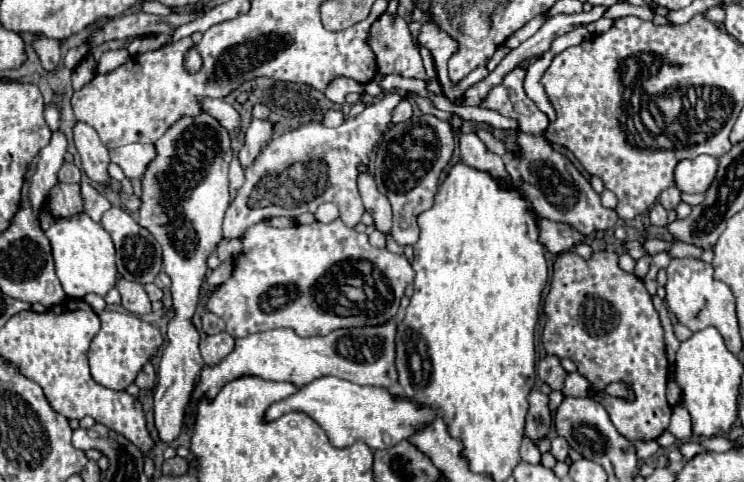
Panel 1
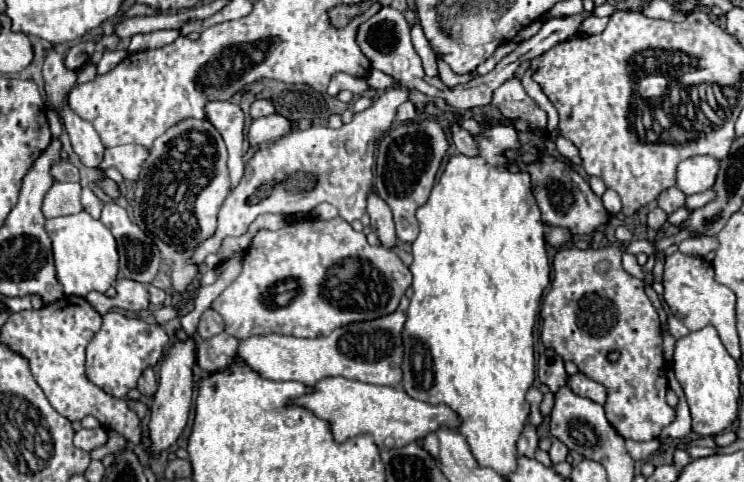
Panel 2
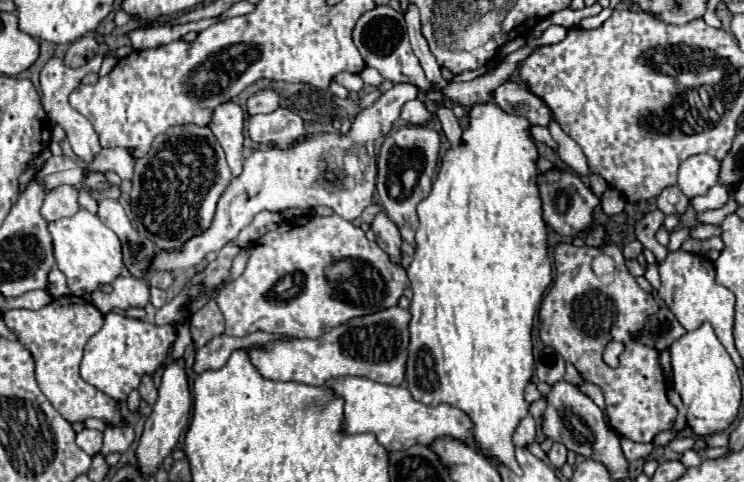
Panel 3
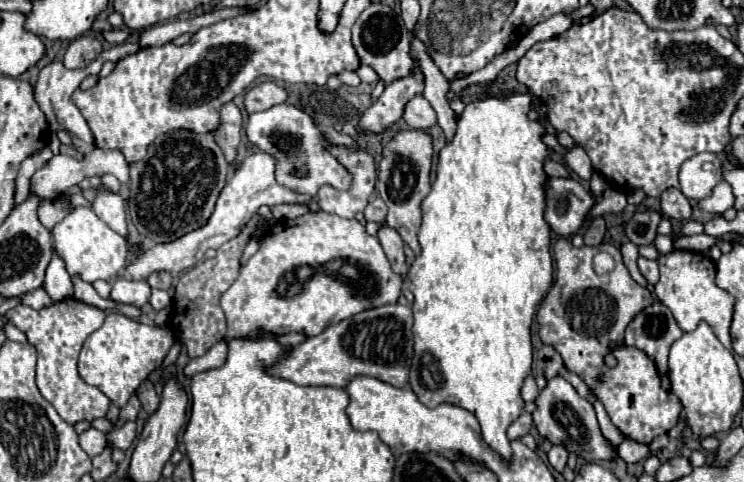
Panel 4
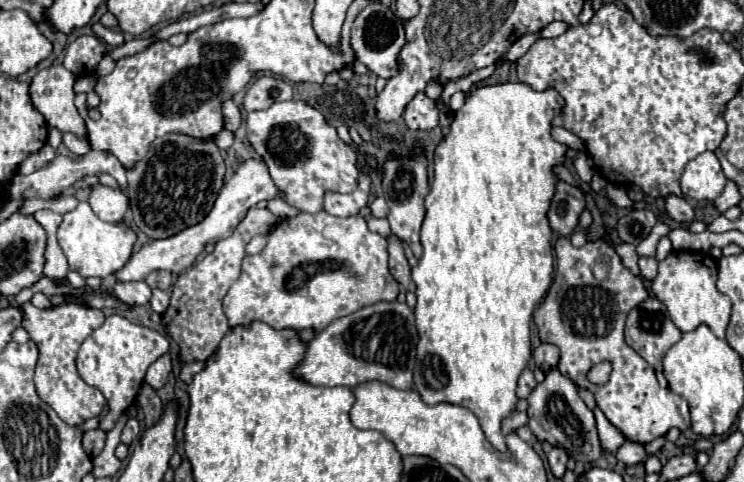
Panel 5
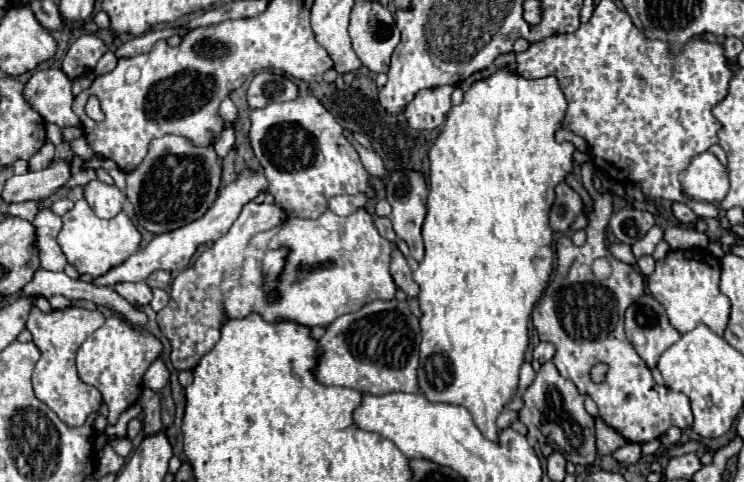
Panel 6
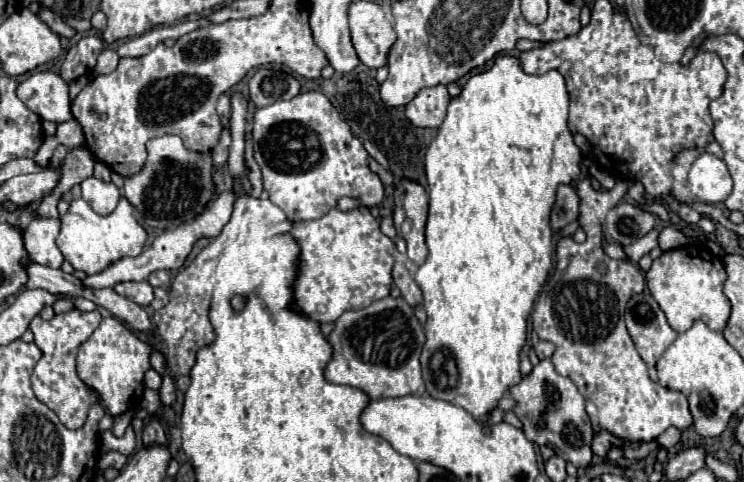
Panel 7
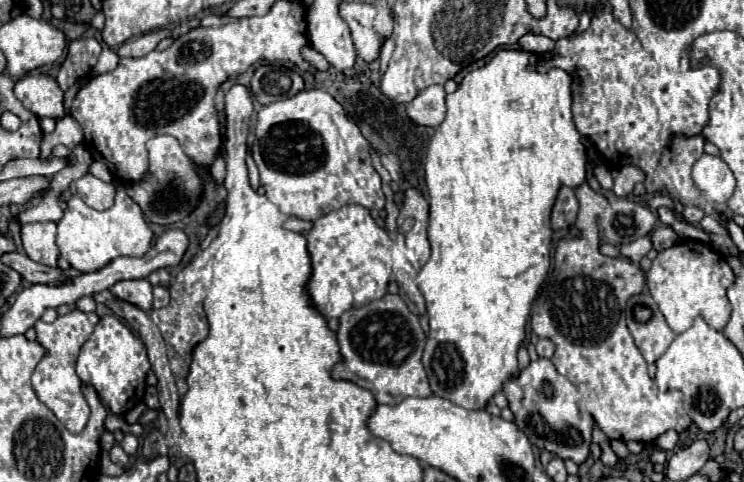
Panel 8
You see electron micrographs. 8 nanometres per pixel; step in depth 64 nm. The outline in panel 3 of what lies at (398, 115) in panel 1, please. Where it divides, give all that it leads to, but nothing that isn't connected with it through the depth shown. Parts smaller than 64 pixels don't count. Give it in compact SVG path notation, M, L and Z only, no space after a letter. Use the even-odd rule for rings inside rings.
M410 100L408 104L404 104L400 118L410 124L426 124L430 120L430 112L420 100Z

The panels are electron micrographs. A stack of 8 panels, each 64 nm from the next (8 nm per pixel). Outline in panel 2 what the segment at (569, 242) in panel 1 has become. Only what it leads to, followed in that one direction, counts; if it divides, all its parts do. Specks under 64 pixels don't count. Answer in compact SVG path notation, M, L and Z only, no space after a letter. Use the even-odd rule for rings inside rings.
M550 226L548 232L544 234L544 238L546 238L546 242L548 242L550 246L554 246L554 248L562 248L562 246L566 246L566 244L572 240L572 234L570 234L566 228Z

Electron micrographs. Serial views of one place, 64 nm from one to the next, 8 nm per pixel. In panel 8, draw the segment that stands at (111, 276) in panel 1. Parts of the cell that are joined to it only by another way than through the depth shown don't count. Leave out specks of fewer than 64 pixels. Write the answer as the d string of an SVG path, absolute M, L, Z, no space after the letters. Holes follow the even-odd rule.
M118 186L116 204L104 212L86 206L80 196L72 196L62 220L58 222L56 246L78 272L96 272L118 256L144 256L150 248L152 236L154 234L148 228L140 206L126 194L122 186Z

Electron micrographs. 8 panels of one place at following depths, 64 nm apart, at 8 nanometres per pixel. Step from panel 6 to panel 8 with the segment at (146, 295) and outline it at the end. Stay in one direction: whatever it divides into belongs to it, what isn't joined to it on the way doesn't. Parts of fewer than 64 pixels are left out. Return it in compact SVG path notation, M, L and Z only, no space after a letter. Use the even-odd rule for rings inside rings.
M122 280L116 282L110 292L146 312L152 308L152 284L148 280Z

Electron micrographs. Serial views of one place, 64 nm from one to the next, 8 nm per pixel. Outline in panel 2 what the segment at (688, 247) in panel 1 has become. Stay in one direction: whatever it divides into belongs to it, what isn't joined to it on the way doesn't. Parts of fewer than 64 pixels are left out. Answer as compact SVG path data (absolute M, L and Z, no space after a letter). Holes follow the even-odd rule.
M688 238L684 242L680 242L678 252L688 254L688 256L706 256L708 252L718 248L718 240L716 238Z

